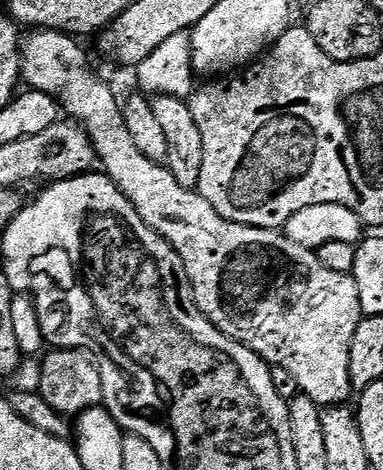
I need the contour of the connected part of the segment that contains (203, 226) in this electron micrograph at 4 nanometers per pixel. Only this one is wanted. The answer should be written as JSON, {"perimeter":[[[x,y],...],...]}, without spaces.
{"perimeter":[[[37,28],[35,31],[23,38],[20,46],[20,75],[23,84],[29,90],[36,90],[54,95],[59,104],[59,108],[71,120],[83,125],[84,130],[88,133],[88,138],[92,140],[92,146],[96,148],[96,156],[99,164],[102,166],[103,172],[108,178],[113,181],[119,189],[126,195],[126,199],[130,199],[130,203],[134,203],[134,207],[138,211],[138,215],[142,215],[142,219],[154,231],[158,231],[158,235],[162,235],[162,239],[166,239],[166,243],[170,243],[170,247],[174,247],[174,251],[178,251],[178,255],[184,260],[186,267],[186,275],[192,284],[192,294],[198,303],[198,307],[202,311],[202,315],[206,315],[206,319],[210,319],[210,323],[214,323],[218,327],[218,331],[222,331],[230,339],[234,339],[238,343],[242,343],[247,349],[252,349],[263,361],[268,362],[269,366],[277,365],[278,367],[286,367],[291,375],[295,377],[298,383],[299,392],[305,397],[314,399],[314,403],[321,407],[330,405],[342,405],[349,399],[348,396],[354,393],[352,388],[352,380],[350,379],[350,351],[354,343],[354,335],[358,331],[362,314],[360,312],[360,292],[356,286],[356,280],[351,273],[339,273],[338,271],[330,271],[330,267],[322,267],[322,263],[316,258],[313,250],[302,247],[298,243],[294,243],[283,232],[274,229],[255,229],[249,225],[239,225],[233,221],[222,219],[222,215],[218,215],[218,211],[214,211],[214,207],[210,207],[210,203],[206,203],[206,199],[196,189],[187,189],[182,187],[182,183],[178,183],[178,179],[174,179],[174,175],[168,170],[167,164],[159,161],[151,161],[146,159],[146,155],[142,155],[142,151],[138,151],[138,147],[134,147],[134,139],[130,139],[130,131],[126,131],[126,123],[124,122],[124,114],[122,112],[121,102],[116,101],[116,93],[88,66],[88,57],[80,50],[81,43],[75,36],[69,36],[63,32],[56,32],[53,29]]]}

